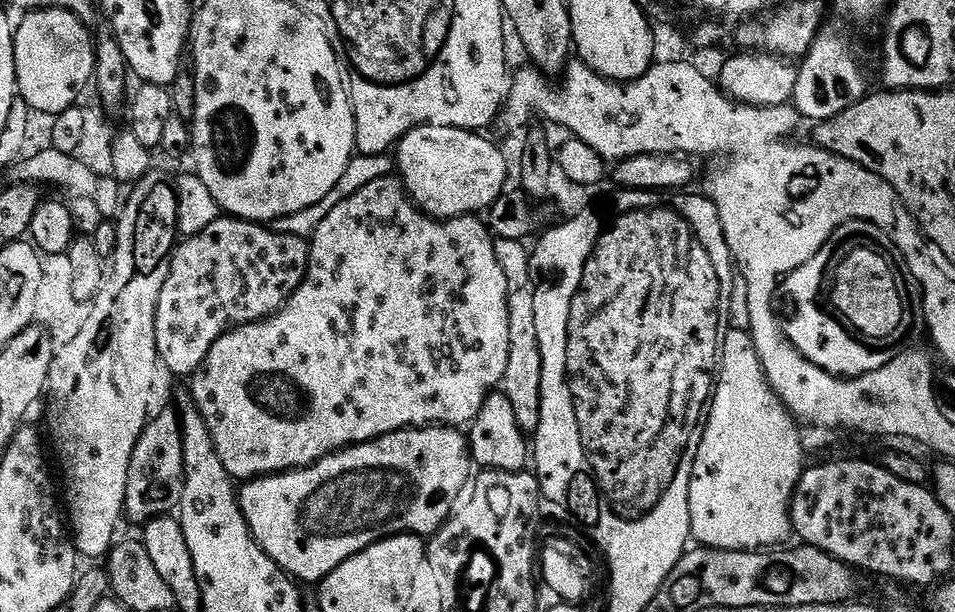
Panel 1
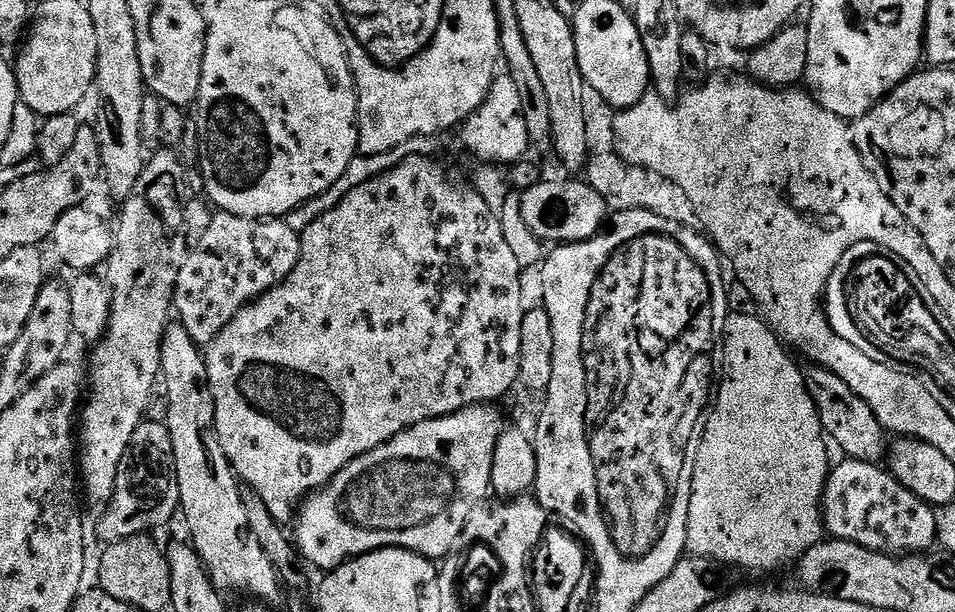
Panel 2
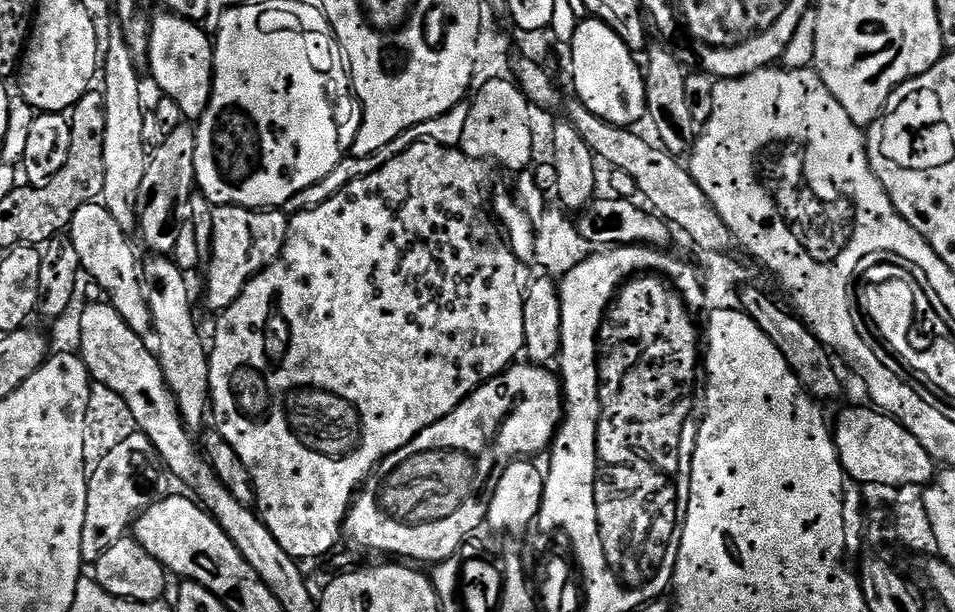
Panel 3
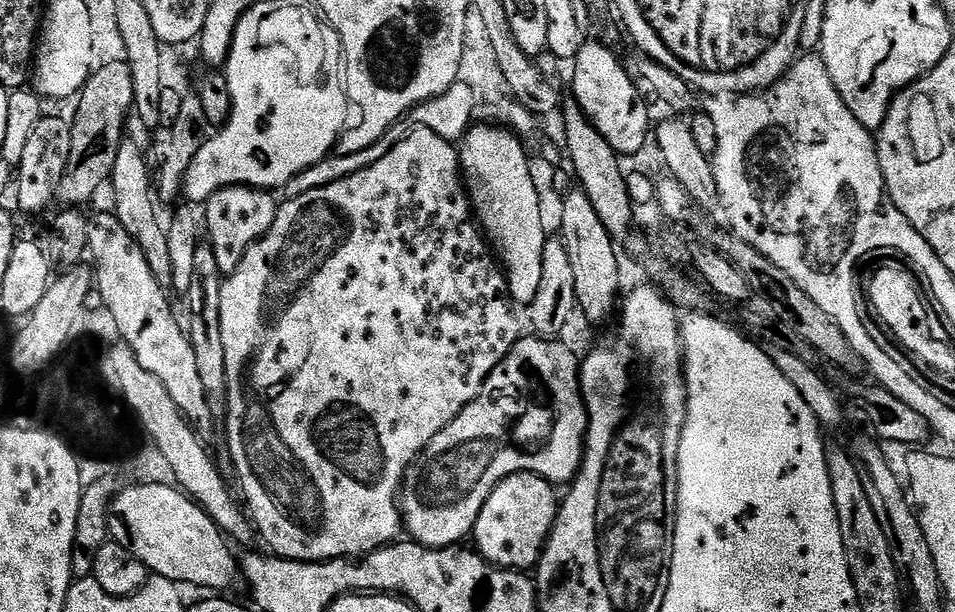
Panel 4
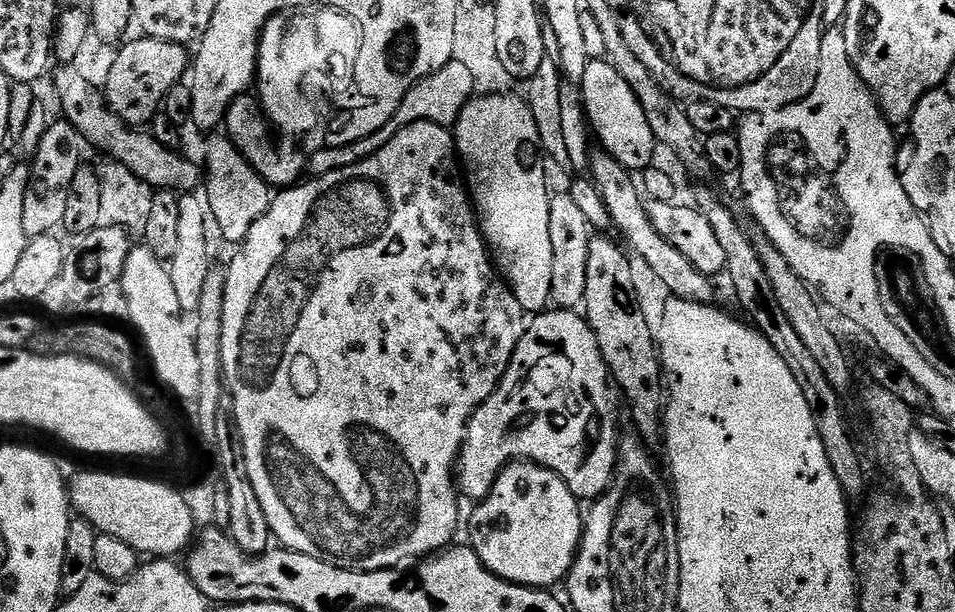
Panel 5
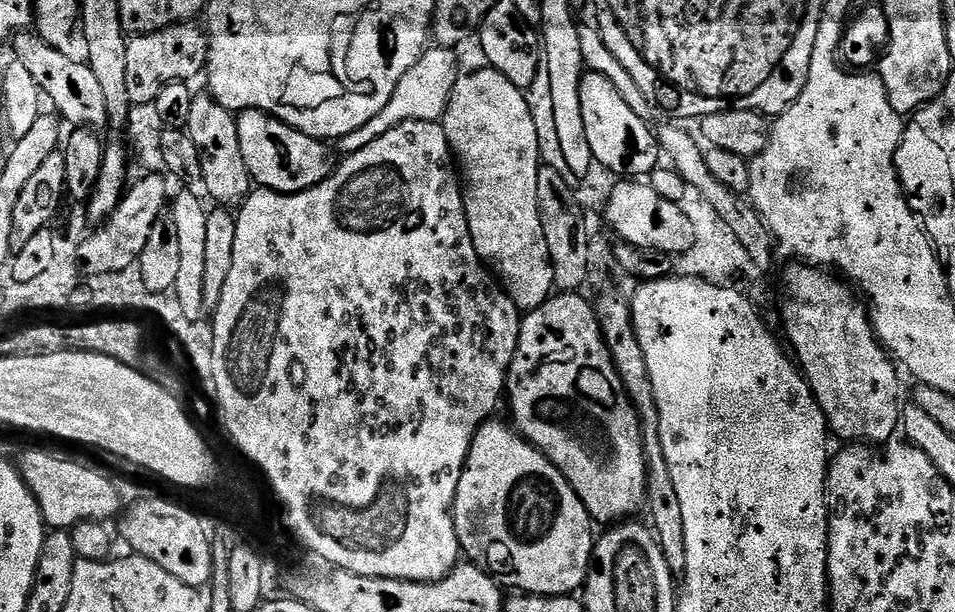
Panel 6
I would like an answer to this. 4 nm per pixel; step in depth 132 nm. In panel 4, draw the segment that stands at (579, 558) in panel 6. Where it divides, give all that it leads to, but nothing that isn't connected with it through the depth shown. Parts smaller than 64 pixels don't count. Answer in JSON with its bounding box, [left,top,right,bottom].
[474,472,558,570]

